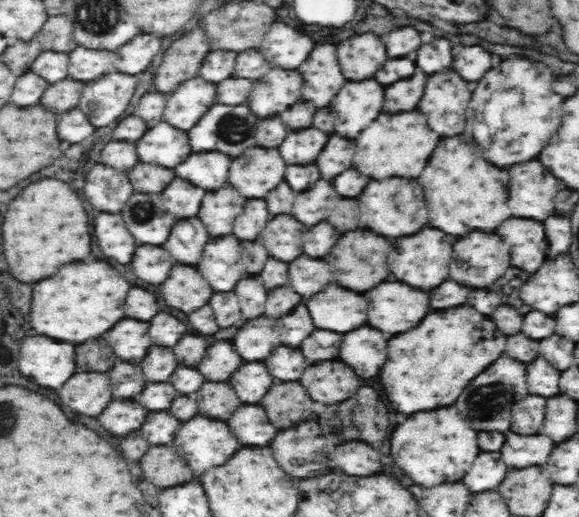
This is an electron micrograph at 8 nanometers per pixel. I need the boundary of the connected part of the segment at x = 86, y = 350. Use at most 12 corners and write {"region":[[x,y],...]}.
{"region":[[102,341],[76,347],[76,373],[108,371],[114,353]]}

